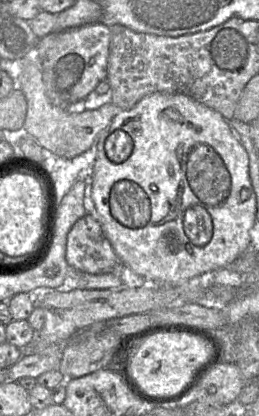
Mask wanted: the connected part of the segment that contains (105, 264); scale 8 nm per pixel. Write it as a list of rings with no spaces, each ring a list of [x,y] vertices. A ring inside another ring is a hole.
[[[86,214],[67,237],[66,260],[73,271],[87,274],[121,273],[124,266],[94,216]]]

